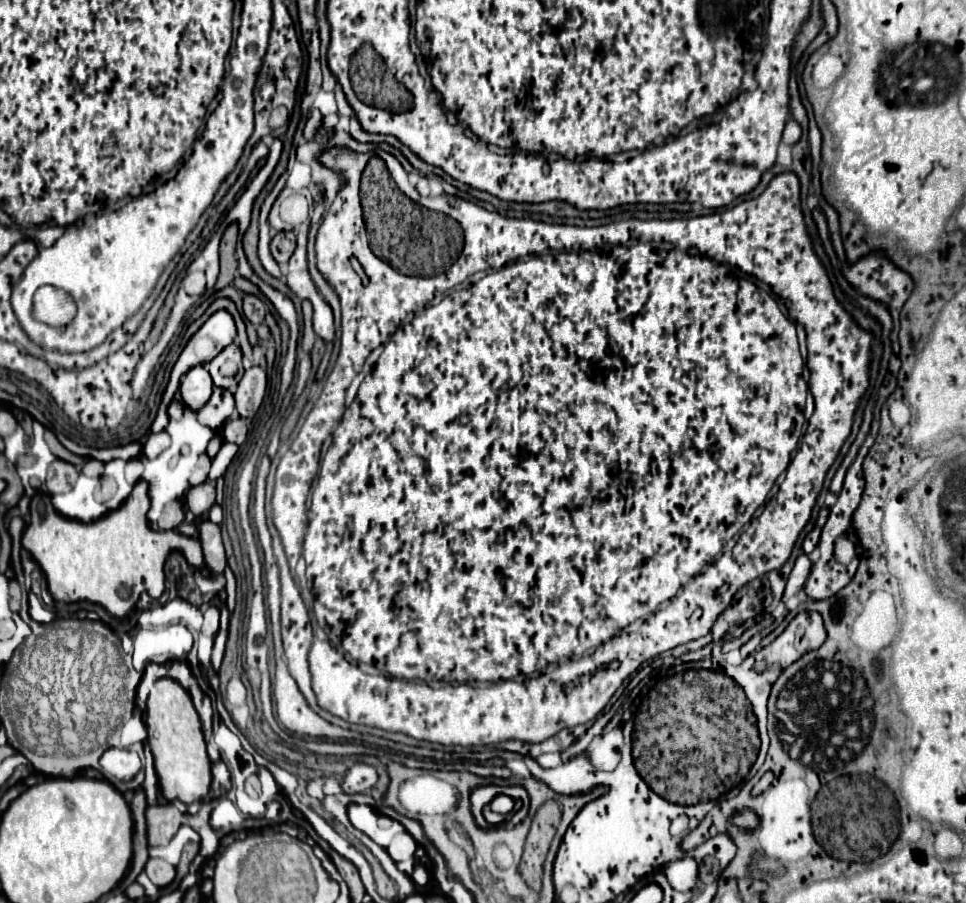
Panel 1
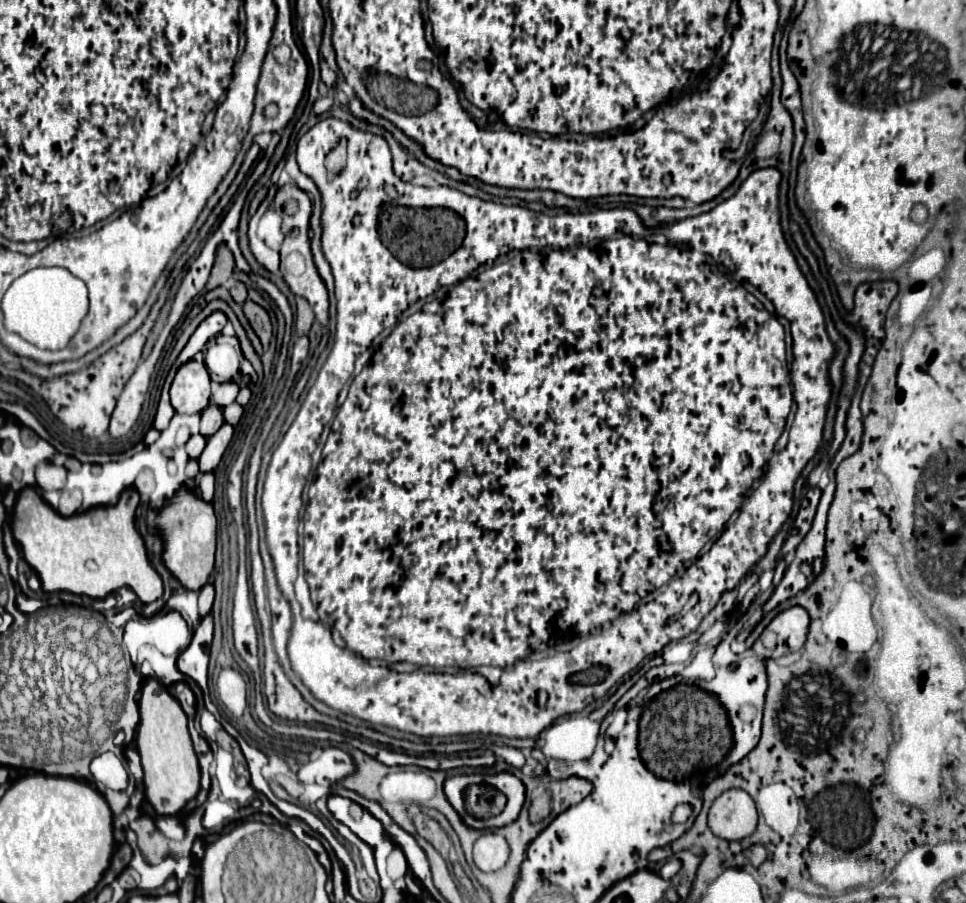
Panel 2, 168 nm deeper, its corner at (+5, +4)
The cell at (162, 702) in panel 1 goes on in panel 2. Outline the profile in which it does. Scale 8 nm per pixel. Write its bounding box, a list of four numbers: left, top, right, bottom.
[136,678,200,816]

